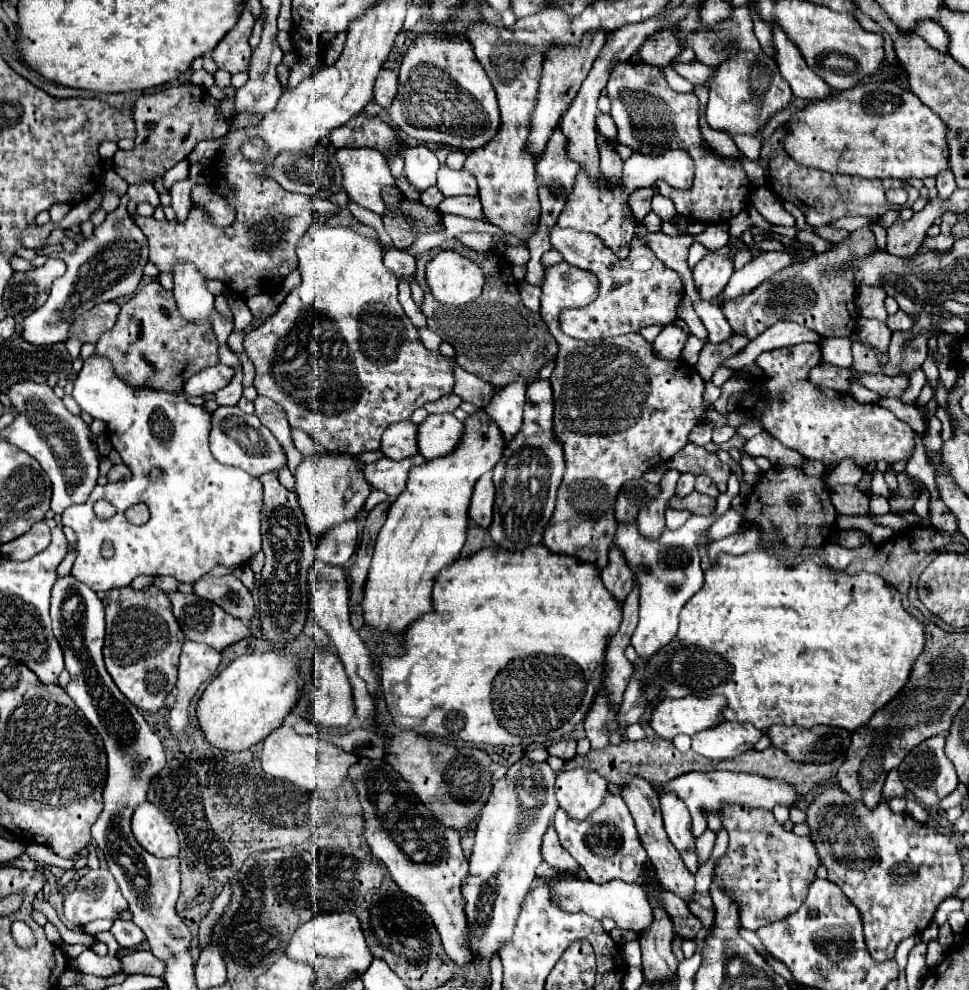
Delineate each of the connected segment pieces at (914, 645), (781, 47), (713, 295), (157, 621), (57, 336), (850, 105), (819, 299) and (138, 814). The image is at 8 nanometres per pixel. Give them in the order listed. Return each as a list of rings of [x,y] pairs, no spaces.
[[[752,551],[744,555],[722,555],[718,559],[718,565],[710,567],[704,573],[704,585],[700,593],[684,605],[680,613],[680,629],[678,635],[656,653],[656,657],[642,661],[636,659],[634,663],[634,677],[628,683],[628,689],[624,691],[624,701],[618,711],[618,723],[622,725],[620,729],[626,729],[628,725],[638,723],[642,711],[644,711],[644,699],[642,699],[642,683],[652,681],[664,689],[664,697],[686,697],[686,695],[696,695],[696,697],[710,697],[710,695],[724,695],[728,699],[728,707],[722,713],[722,719],[734,721],[734,723],[752,723],[756,729],[768,729],[772,725],[784,723],[784,725],[800,725],[804,729],[814,727],[814,725],[828,725],[828,727],[840,727],[848,729],[850,733],[860,729],[876,709],[882,709],[892,701],[892,697],[898,695],[898,691],[908,683],[908,673],[912,671],[912,665],[916,657],[924,651],[926,645],[926,635],[924,635],[924,623],[914,619],[900,603],[900,593],[896,591],[894,585],[888,585],[882,577],[876,577],[874,573],[854,573],[848,575],[846,571],[836,571],[830,565],[824,565],[818,559],[804,559],[802,563],[794,567],[782,565],[778,559],[770,557],[766,551]]]
[[[778,29],[772,35],[774,45],[774,61],[780,69],[784,81],[788,81],[794,97],[800,99],[824,99],[830,93],[830,87],[804,63],[800,51],[794,43],[786,39],[786,35]]]
[[[710,251],[702,261],[698,261],[692,273],[694,273],[694,285],[700,299],[712,301],[720,297],[722,289],[726,287],[728,279],[734,273],[734,265],[720,251]]]
[[[154,585],[142,591],[122,587],[108,591],[102,603],[106,607],[104,663],[110,677],[138,709],[148,713],[160,711],[166,695],[174,689],[178,657],[184,643],[184,633],[172,615],[168,595]]]
[[[118,207],[110,213],[100,227],[94,229],[90,239],[84,239],[74,253],[60,253],[60,259],[66,263],[66,275],[56,279],[50,291],[48,301],[24,319],[24,341],[32,345],[50,345],[66,341],[68,327],[88,309],[102,301],[112,301],[136,291],[142,269],[148,261],[148,243],[140,227],[128,215],[126,207]]]
[[[884,81],[858,85],[842,91],[834,99],[824,99],[808,105],[790,119],[790,135],[786,137],[786,151],[790,157],[806,167],[816,167],[830,173],[850,173],[864,179],[926,179],[938,177],[948,165],[946,125],[906,87]]]
[[[862,227],[850,233],[848,239],[838,243],[834,251],[808,259],[800,265],[782,269],[780,273],[772,275],[768,281],[758,285],[754,291],[724,303],[722,313],[726,321],[730,323],[732,331],[746,335],[748,339],[756,339],[778,321],[794,321],[794,323],[806,325],[808,329],[816,331],[820,337],[826,337],[826,339],[850,337],[858,323],[858,313],[854,307],[856,285],[854,285],[852,273],[836,275],[834,269],[842,265],[844,261],[850,261],[854,257],[866,257],[874,251],[876,251],[874,233],[870,231],[870,227]]]
[[[150,801],[142,803],[132,815],[132,833],[136,841],[156,857],[178,855],[178,837],[166,815]]]

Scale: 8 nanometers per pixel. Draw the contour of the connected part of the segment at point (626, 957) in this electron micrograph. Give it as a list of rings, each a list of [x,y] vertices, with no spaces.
[[[639,940],[628,941],[621,945],[620,953],[622,955],[623,962],[628,966],[641,966],[641,948]]]

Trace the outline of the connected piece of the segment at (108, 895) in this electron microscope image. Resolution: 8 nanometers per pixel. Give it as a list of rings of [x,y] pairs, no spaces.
[[[92,869],[80,877],[78,887],[64,897],[64,917],[72,925],[86,925],[96,919],[118,919],[118,915],[128,909],[126,899],[116,885],[116,879],[108,869]]]

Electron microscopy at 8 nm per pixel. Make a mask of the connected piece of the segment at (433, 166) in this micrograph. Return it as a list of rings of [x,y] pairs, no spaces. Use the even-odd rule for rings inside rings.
[[[418,145],[418,147],[408,147],[404,149],[404,173],[406,179],[416,187],[416,189],[426,189],[436,183],[436,173],[438,173],[438,159],[432,149]]]

